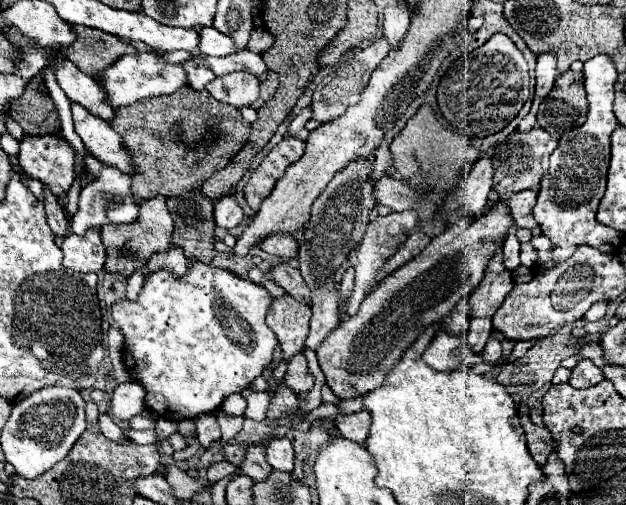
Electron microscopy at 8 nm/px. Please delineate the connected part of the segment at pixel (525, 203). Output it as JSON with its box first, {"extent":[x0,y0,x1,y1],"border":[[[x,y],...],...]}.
{"extent":[508,190,538,230],"border":[[[524,190],[524,192],[518,192],[516,196],[510,198],[508,208],[510,208],[510,214],[514,218],[514,224],[518,228],[530,228],[532,230],[532,228],[538,226],[536,220],[532,218],[532,208],[536,204],[536,196],[538,196],[538,192]]]}

